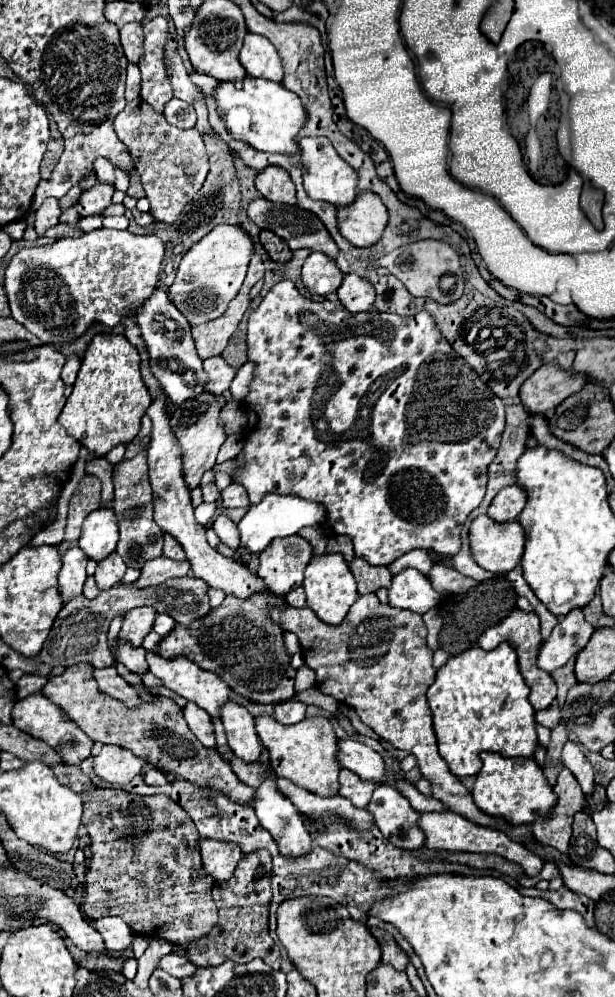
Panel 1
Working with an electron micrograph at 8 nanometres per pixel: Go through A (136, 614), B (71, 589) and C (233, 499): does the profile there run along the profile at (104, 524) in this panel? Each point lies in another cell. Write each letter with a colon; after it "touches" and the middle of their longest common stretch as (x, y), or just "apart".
A: apart
B: touches (82, 551)
C: apart

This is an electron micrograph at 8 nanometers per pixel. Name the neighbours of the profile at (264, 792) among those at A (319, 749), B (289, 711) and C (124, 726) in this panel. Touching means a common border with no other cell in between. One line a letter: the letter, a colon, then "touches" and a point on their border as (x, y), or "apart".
A: touches (270, 760)
B: apart
C: touches (253, 796)

